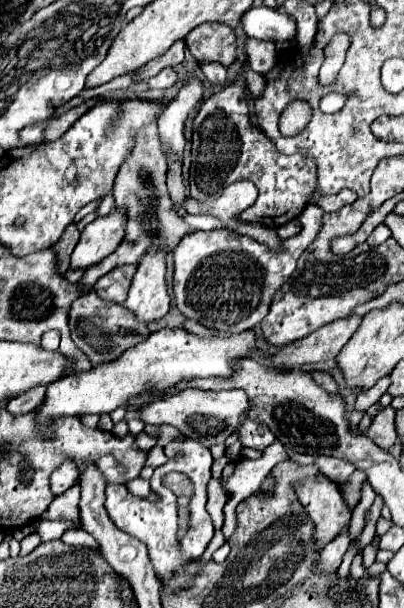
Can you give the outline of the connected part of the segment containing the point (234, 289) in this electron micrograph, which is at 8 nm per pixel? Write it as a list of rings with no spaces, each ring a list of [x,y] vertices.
[[[317,205],[306,206],[299,216],[302,222],[300,235],[291,237],[286,241],[286,249],[280,253],[270,251],[268,247],[256,243],[246,235],[238,235],[230,229],[212,229],[212,231],[194,231],[178,243],[174,251],[174,301],[184,317],[190,317],[202,323],[208,329],[216,329],[222,333],[240,333],[246,329],[254,329],[270,309],[274,291],[294,275],[294,267],[300,255],[307,249],[317,236],[324,211]]]

